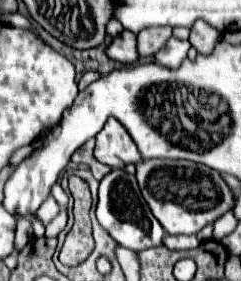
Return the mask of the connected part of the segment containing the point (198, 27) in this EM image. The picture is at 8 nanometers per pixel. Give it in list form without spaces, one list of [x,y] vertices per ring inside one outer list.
[[[196,20],[196,24],[190,28],[190,38],[188,42],[198,50],[198,54],[210,54],[216,46],[216,40],[222,32],[216,32],[216,28],[212,28],[210,24],[206,24],[204,20]]]

